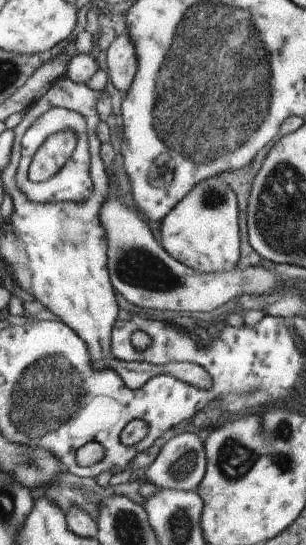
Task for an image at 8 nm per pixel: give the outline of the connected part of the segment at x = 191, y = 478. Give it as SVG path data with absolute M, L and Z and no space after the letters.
M196 433L176 435L162 446L154 462L145 473L145 480L162 489L197 492L207 473L207 450Z

